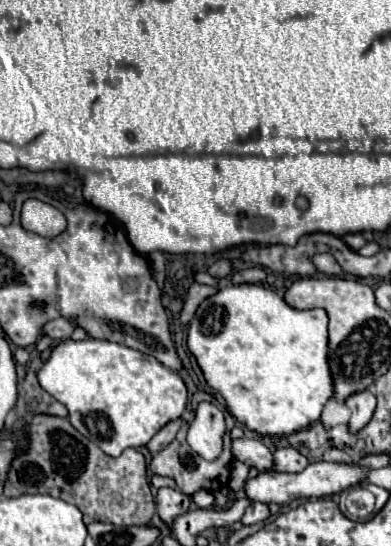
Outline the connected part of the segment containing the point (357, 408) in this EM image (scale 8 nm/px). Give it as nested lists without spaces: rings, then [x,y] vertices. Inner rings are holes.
[[[365,390],[365,392],[361,392],[361,394],[353,394],[353,396],[349,396],[347,400],[345,400],[345,404],[347,404],[347,408],[351,410],[351,418],[349,418],[349,422],[347,422],[347,426],[349,426],[349,432],[359,432],[367,422],[369,422],[369,418],[373,416],[373,412],[375,412],[375,396],[369,392],[369,390]]]

